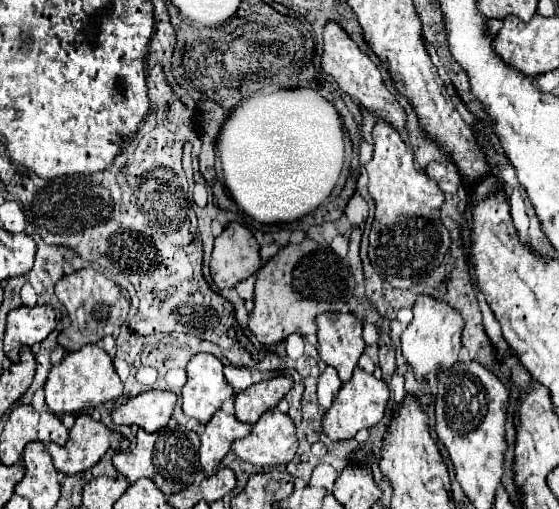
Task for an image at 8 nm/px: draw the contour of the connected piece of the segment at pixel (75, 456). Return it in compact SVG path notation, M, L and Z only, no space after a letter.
M79 414L75 426L71 428L69 440L63 448L49 444L47 450L53 464L63 474L81 474L93 468L107 450L125 450L129 440L115 430L109 430L103 422L93 420L89 414Z

